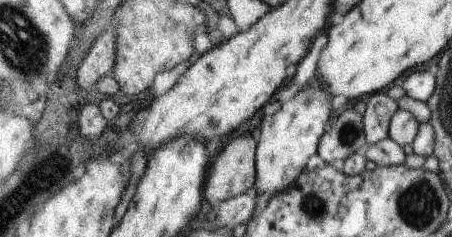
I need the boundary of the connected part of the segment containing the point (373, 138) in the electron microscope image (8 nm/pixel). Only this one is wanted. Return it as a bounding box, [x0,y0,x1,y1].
[364,92,398,147]

